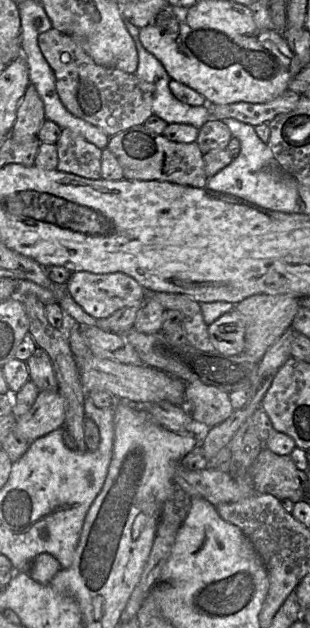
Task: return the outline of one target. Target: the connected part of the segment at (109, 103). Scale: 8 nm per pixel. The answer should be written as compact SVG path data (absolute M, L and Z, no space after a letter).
M55 28L38 37L39 48L54 72L61 102L74 116L102 129L108 136L144 125L153 115L155 86L119 69L97 64L79 40Z

